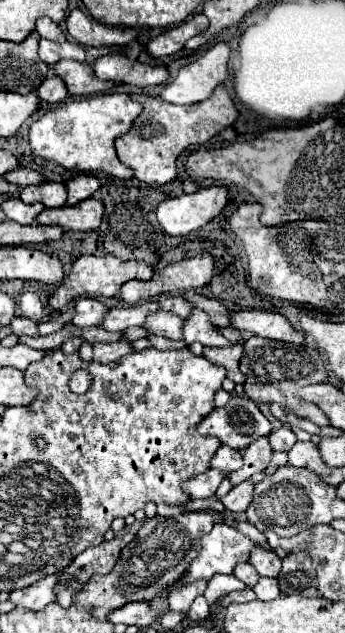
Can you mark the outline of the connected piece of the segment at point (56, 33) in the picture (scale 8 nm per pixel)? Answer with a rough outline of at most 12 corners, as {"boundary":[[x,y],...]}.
{"boundary":[[38,19],[36,31],[40,37],[56,41],[66,41],[62,31],[50,19]]}

